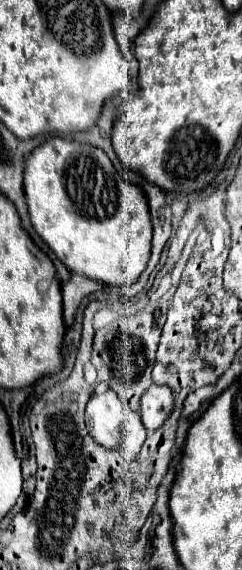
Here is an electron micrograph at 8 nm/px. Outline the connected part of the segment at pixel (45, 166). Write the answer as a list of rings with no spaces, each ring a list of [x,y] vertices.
[[[51,138],[27,156],[23,182],[35,232],[71,272],[117,286],[133,284],[139,278],[147,266],[153,238],[147,198],[119,176],[101,148]]]

